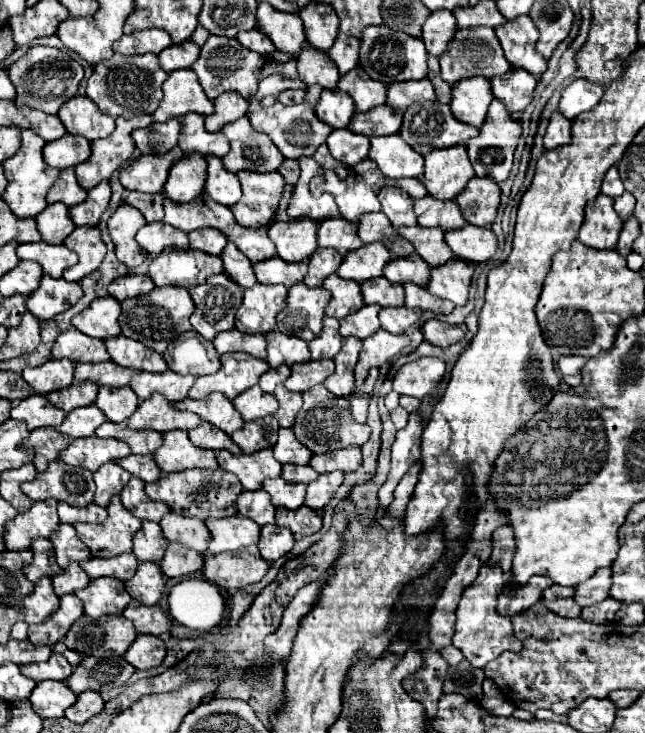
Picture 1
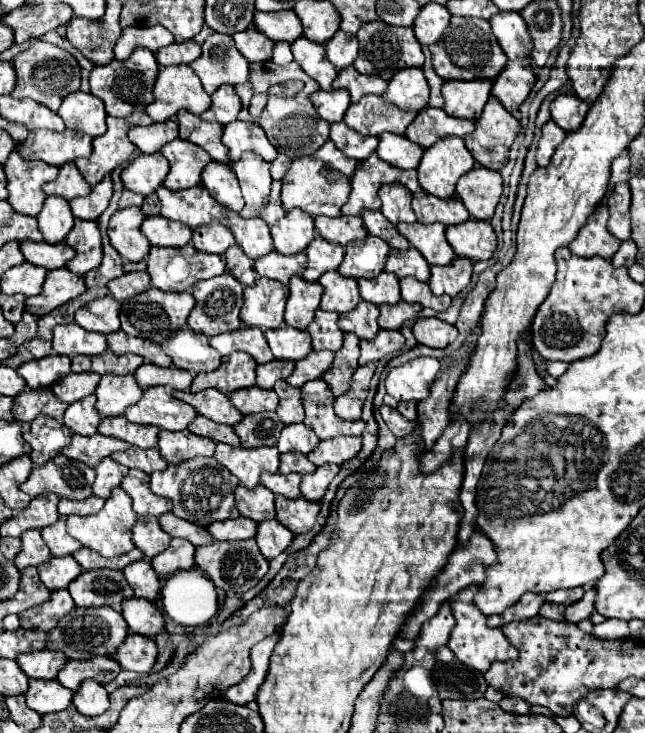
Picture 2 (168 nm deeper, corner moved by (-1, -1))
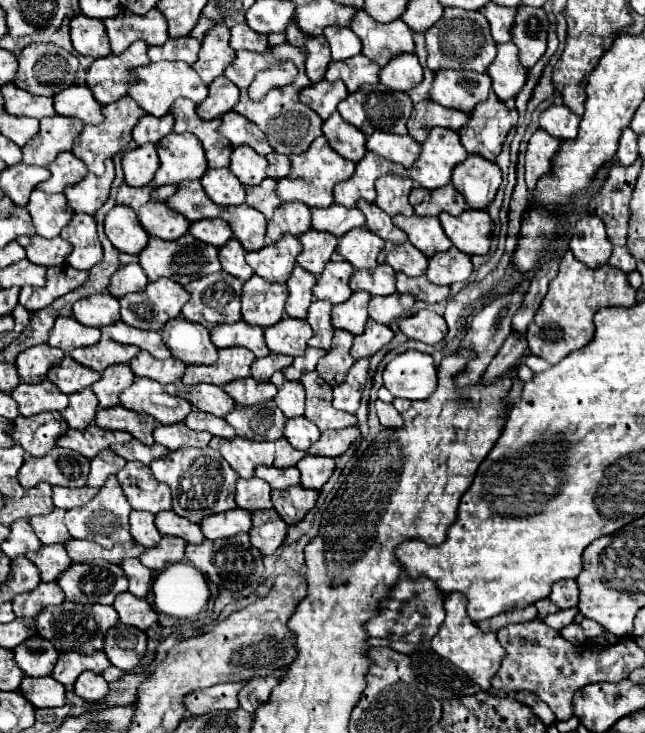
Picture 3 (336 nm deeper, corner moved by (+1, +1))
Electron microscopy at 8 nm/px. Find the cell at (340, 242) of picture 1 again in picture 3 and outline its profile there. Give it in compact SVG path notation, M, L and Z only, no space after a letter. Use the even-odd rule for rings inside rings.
M330 205L326 209L312 209L312 227L316 231L326 231L336 237L346 235L354 227L364 227L364 215L358 209L346 209L340 205Z

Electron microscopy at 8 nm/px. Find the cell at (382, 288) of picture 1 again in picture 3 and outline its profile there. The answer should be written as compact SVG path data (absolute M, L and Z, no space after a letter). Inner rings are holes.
M378 265L374 271L356 271L350 279L350 289L368 291L370 295L392 295L396 291L396 273L386 265Z

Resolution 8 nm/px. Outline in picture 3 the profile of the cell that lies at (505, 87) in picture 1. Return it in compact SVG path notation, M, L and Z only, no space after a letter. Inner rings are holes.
M514 43L498 45L498 55L488 67L488 75L492 79L494 93L502 99L514 99L520 89L526 85L526 67L518 63L518 47Z

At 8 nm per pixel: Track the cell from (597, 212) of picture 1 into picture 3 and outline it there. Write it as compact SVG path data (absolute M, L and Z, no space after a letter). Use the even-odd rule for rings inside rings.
M596 215L580 217L574 235L570 237L570 249L574 257L588 267L604 265L610 259L612 243L610 239L606 239L602 219L598 219Z

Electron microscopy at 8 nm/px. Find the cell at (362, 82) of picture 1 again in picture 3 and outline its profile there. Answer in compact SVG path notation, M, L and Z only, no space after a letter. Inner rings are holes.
M354 55L344 61L332 61L326 71L326 79L328 81L342 79L346 83L348 91L354 93L364 83L370 83L370 85L378 83L380 81L378 73L380 73L378 63L372 63L364 55Z

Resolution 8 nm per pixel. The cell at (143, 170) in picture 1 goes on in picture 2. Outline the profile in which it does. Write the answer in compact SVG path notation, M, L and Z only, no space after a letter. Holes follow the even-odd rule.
M160 151L152 153L152 155L142 153L124 167L122 183L126 189L130 189L134 193L150 195L162 185L168 171L170 171L168 159Z

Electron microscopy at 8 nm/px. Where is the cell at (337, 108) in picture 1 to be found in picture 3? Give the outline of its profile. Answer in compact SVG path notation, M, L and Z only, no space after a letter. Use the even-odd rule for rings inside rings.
M324 79L324 81L314 83L314 85L306 87L304 91L300 91L300 101L304 105L308 105L310 109L314 109L322 119L328 119L336 111L336 105L342 99L346 99L346 95L348 95L348 91L342 81L328 83Z

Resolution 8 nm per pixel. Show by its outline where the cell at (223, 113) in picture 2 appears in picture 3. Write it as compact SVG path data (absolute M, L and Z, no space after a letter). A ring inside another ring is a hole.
M218 77L214 83L210 83L208 97L196 105L196 113L206 121L218 119L226 111L232 111L232 107L238 103L238 95L240 91L234 83L230 83L230 79Z

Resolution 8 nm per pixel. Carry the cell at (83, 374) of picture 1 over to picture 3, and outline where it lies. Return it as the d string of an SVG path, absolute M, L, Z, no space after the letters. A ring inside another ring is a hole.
M102 337L96 345L92 347L82 347L82 349L74 349L70 353L70 357L84 365L84 367L90 367L98 373L102 373L106 367L110 365L116 365L116 363L130 363L136 355L138 355L138 347L134 345L122 345L122 343L116 343L112 339L106 339Z

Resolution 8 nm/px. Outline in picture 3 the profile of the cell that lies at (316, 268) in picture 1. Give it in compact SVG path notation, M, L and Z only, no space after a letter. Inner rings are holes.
M306 231L300 235L302 253L298 255L298 265L312 275L320 275L324 265L330 261L332 253L336 251L338 239L334 235L326 235L322 231Z

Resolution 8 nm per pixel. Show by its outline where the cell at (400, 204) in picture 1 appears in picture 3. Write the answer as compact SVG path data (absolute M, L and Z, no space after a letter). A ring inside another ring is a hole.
M382 175L376 181L376 205L386 211L390 217L394 215L412 215L412 207L408 203L408 195L414 187L410 177L400 175Z

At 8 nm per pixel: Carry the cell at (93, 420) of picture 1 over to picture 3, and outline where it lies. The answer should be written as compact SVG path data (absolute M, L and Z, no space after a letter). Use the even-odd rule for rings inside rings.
M88 387L84 391L78 391L76 395L70 395L70 405L62 413L62 417L72 429L84 429L94 421L96 409L98 409L98 403L94 399L92 389Z

